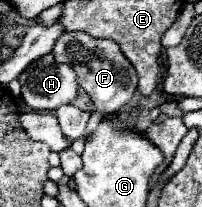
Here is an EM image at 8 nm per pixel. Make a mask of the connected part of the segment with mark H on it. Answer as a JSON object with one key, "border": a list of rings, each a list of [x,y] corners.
{"border":[[[52,54],[28,64],[18,82],[22,84],[22,100],[42,112],[54,112],[64,104],[72,104],[80,92],[76,72],[68,64],[58,64]]]}

